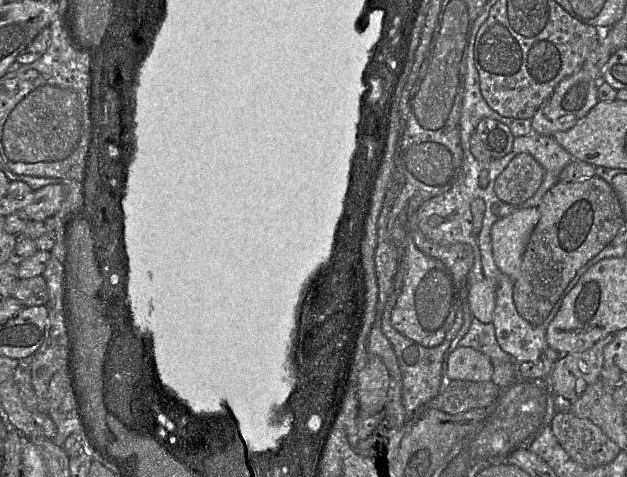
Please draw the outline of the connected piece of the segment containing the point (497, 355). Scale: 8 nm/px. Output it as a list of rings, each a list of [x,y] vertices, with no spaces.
[[[475,317],[472,319],[469,331],[460,340],[459,346],[474,348],[490,359],[497,359],[497,361],[515,361],[500,347],[494,325],[492,323],[482,323]]]

